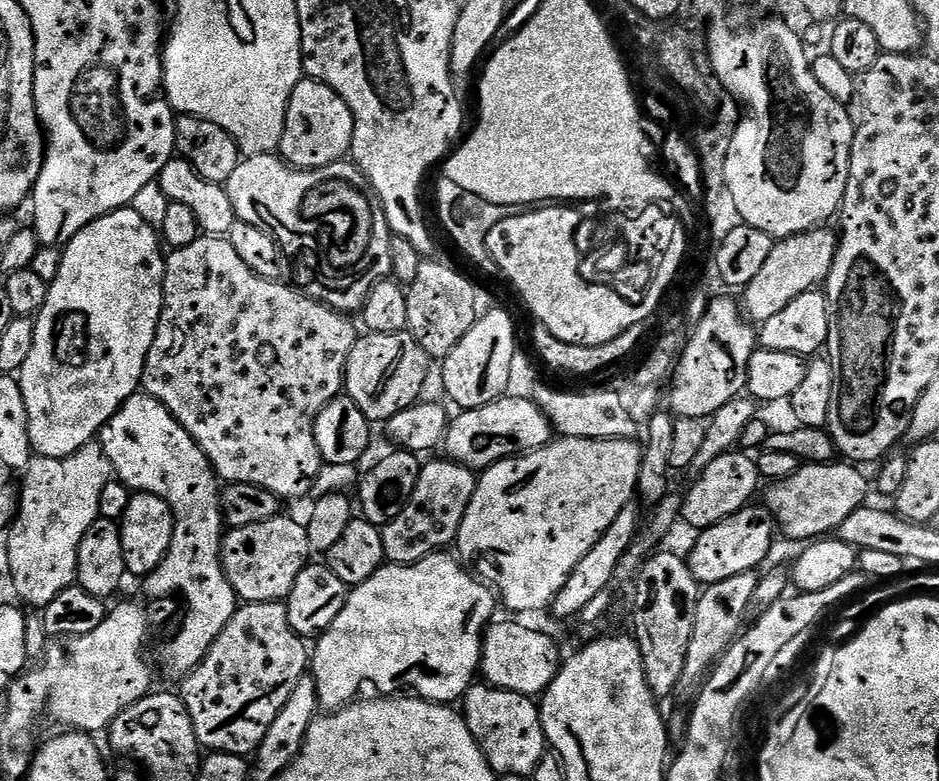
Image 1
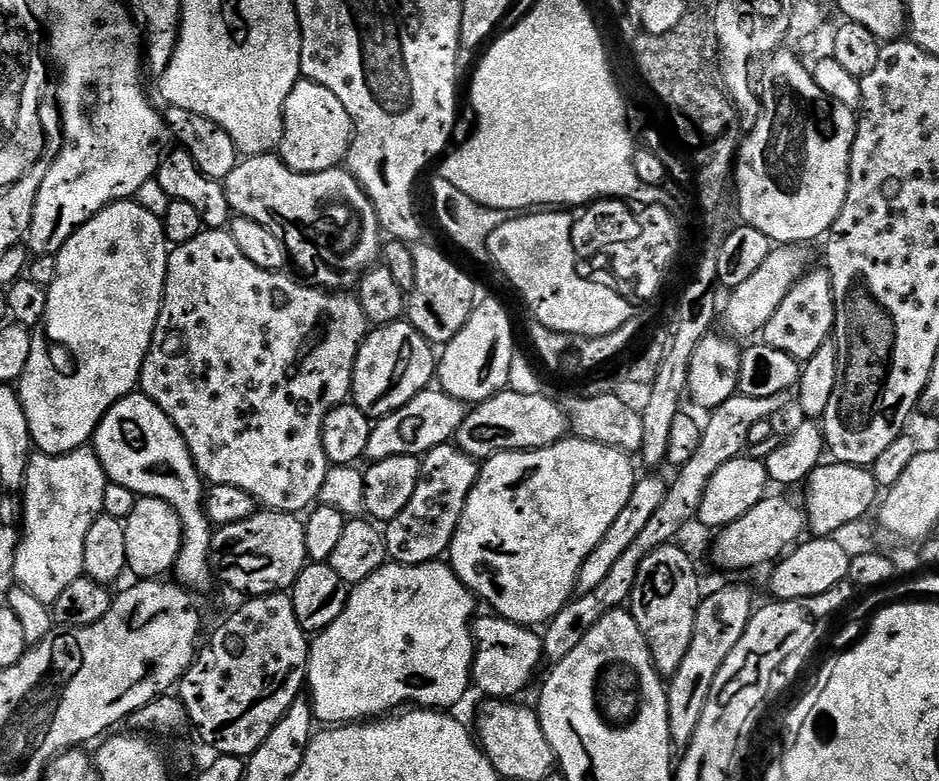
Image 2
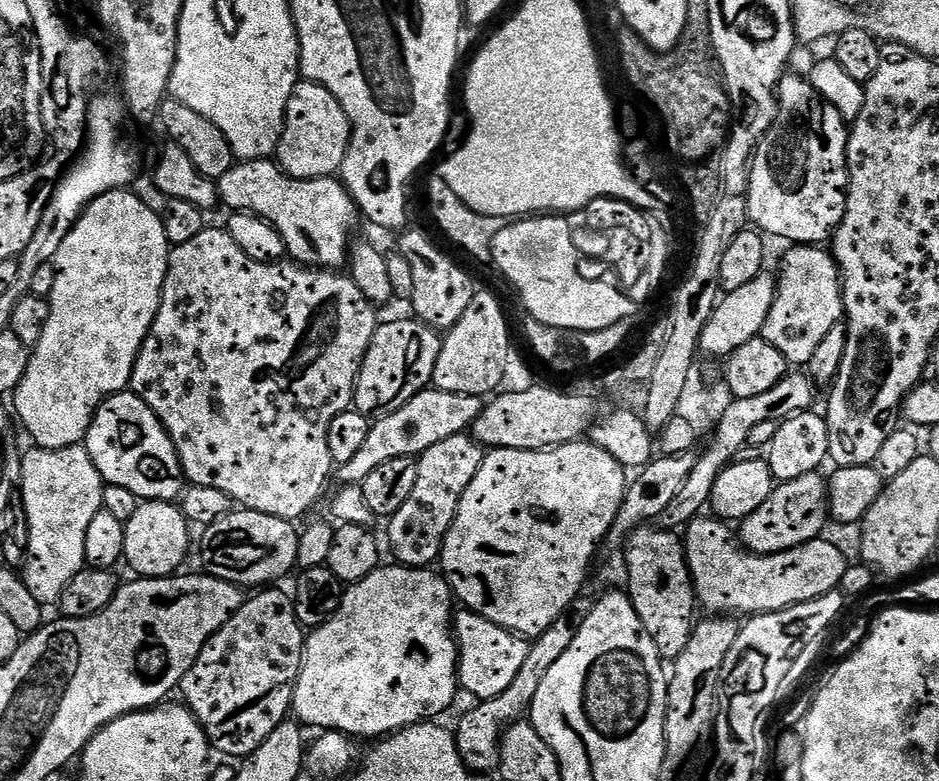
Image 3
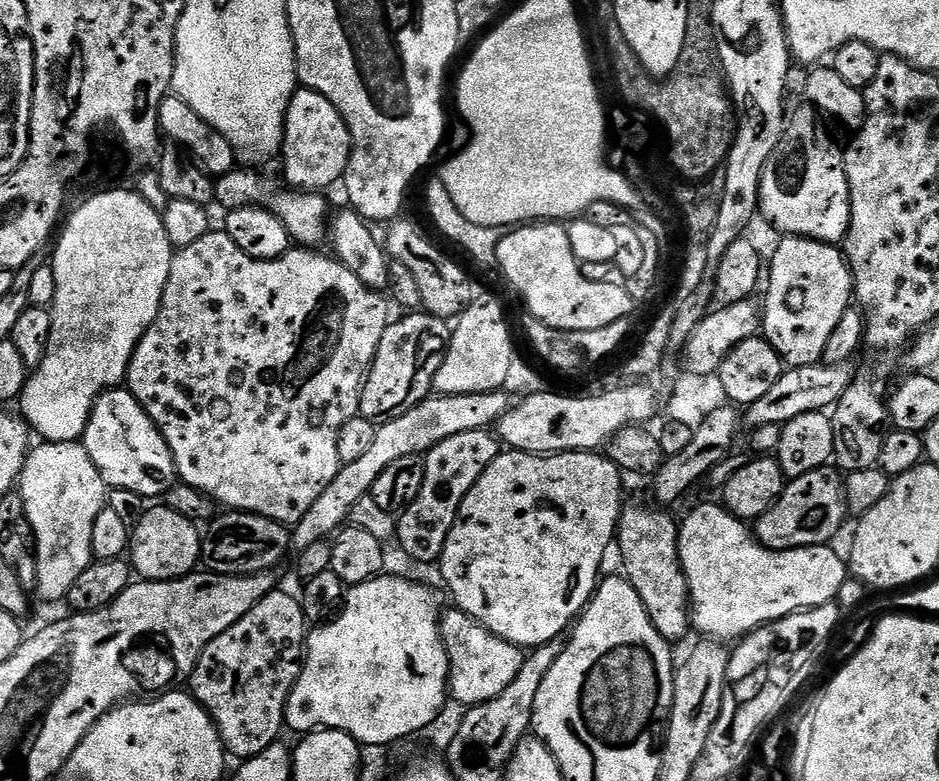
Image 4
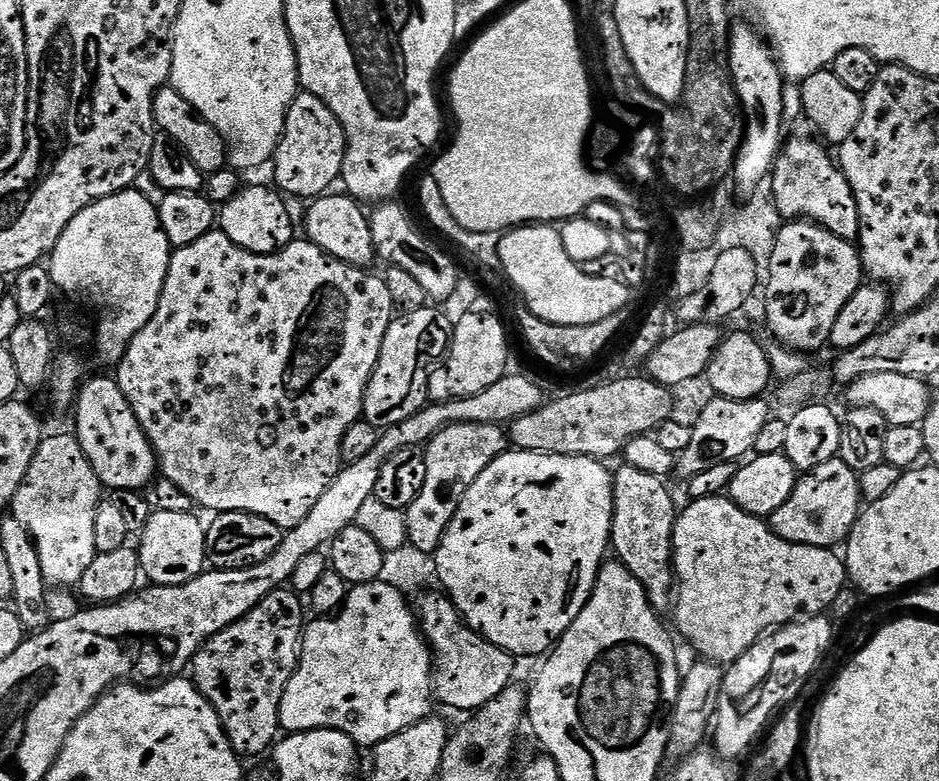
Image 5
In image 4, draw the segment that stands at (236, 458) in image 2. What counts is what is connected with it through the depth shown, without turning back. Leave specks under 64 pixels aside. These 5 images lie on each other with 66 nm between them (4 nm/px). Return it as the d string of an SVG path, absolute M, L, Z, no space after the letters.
M209 230L205 236L198 238L198 242L193 242L190 246L179 249L172 258L170 278L166 278L166 290L162 294L158 318L154 318L150 330L146 330L142 342L138 342L138 346L134 350L134 358L128 367L128 379L126 381L128 391L134 394L134 398L142 406L142 410L146 410L148 417L158 426L158 430L162 434L162 438L176 463L176 475L183 483L189 484L191 488L198 489L205 496L215 501L217 505L225 504L223 506L225 509L255 512L258 516L276 520L279 524L285 526L297 524L306 514L306 510L310 510L310 506L314 506L314 502L318 502L322 490L326 490L326 486L330 486L330 482L334 482L334 478L340 473L342 465L338 458L338 434L342 430L342 426L346 426L346 422L354 419L360 411L360 392L364 388L364 377L368 375L368 369L371 368L378 346L382 342L382 334L390 323L390 317L388 317L389 301L379 291L366 287L362 282L362 278L356 277L351 270L346 270L346 266L340 263L339 260L331 255L328 255L329 257L323 256L322 253L323 251L320 250L309 250L303 246L296 246L289 250L286 255L279 256L273 260L250 258L250 254L246 254L246 250L239 248L238 242L234 242L234 238L230 238L228 233L223 230Z

